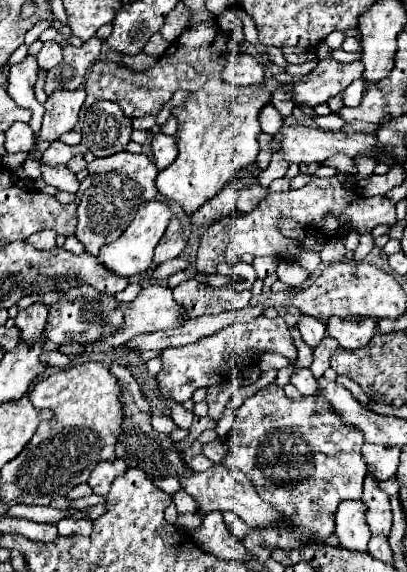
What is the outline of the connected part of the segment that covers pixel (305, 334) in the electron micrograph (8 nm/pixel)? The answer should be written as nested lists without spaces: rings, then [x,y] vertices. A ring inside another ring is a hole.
[[[303,316],[299,322],[299,332],[305,344],[315,348],[325,338],[325,324],[313,316]]]

